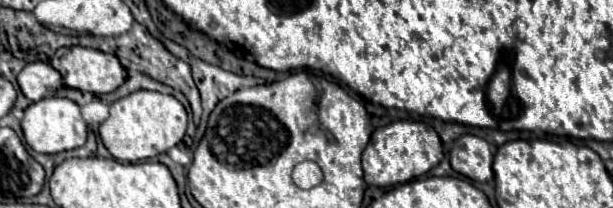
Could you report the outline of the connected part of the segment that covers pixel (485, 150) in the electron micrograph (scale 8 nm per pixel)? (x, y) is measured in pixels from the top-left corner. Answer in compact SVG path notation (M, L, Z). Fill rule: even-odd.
M462 135L454 141L450 165L472 181L490 181L494 177L490 145L476 135Z

